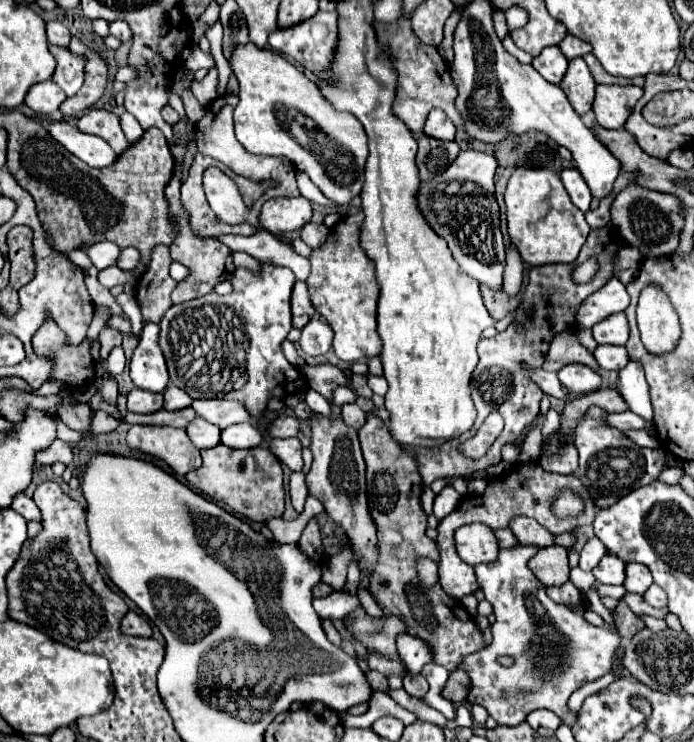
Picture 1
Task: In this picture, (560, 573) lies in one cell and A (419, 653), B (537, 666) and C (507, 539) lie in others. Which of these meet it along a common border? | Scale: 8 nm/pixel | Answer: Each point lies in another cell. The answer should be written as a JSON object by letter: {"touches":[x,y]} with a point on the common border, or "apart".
{"A":"apart","B":{"touches":[533,572]},"C":"apart"}

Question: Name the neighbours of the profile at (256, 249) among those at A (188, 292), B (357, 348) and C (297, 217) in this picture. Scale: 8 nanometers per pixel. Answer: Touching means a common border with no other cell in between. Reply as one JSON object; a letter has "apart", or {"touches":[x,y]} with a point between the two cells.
{"A":{"touches":[225,244]},"B":{"touches":[310,269]},"C":{"touches":[268,231]}}

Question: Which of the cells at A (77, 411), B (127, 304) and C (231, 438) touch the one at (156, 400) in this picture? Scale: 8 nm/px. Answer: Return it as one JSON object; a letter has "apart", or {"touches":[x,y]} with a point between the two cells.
{"A":"apart","B":"apart","C":"apart"}

